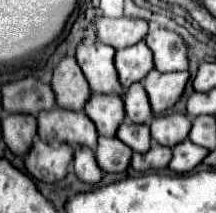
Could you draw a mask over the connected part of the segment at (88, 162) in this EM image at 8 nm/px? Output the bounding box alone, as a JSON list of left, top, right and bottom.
[74,146,102,184]

